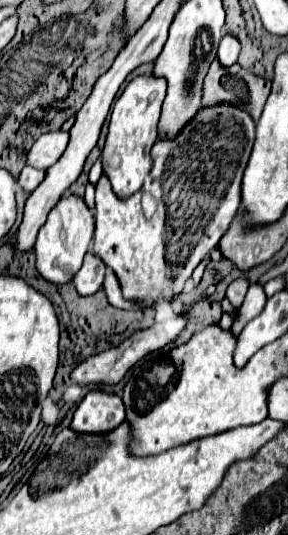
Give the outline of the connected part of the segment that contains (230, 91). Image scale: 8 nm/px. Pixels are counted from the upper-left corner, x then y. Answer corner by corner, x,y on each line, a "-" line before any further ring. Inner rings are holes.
215,59
203,81
201,103
215,105
221,101
229,101
241,105
243,109
249,109
251,117
257,121
269,97
269,89
271,89
271,81
249,73
239,63
231,67
223,67

